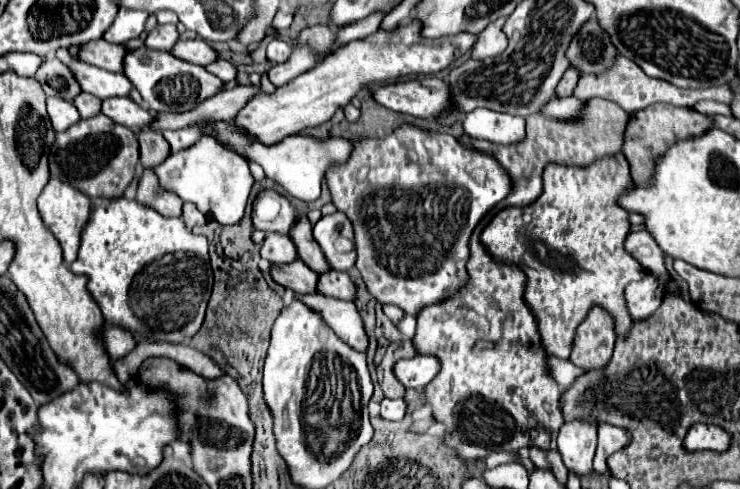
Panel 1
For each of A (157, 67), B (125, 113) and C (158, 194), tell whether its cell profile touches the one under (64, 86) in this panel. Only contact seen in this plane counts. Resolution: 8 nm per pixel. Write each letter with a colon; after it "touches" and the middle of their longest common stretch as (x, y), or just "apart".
A: apart
B: apart
C: apart

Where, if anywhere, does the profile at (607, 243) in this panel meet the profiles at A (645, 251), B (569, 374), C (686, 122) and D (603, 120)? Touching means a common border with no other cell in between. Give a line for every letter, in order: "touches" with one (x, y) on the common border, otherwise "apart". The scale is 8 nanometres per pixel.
A: touches (630, 253)
B: touches (557, 356)
C: touches (629, 167)
D: touches (558, 163)

